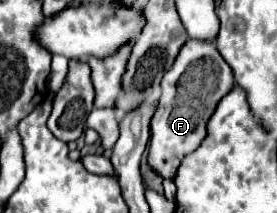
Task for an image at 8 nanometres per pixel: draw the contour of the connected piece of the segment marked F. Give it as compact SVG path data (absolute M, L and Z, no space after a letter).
M187 40L181 48L173 68L161 80L161 100L159 110L151 120L151 142L147 164L161 178L173 180L181 160L199 148L201 140L207 136L207 122L213 116L219 100L235 86L233 70L219 54L213 42Z

